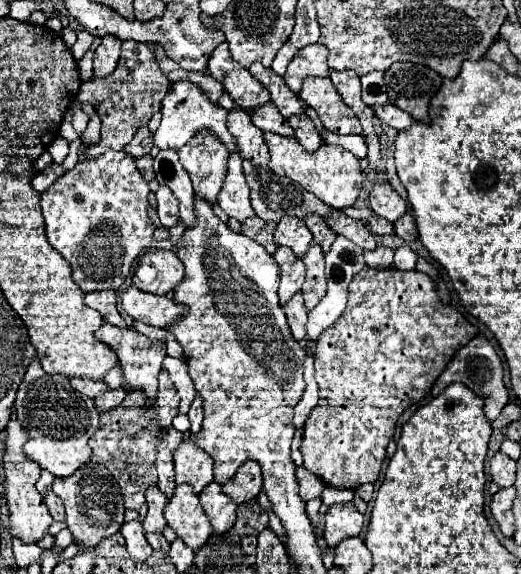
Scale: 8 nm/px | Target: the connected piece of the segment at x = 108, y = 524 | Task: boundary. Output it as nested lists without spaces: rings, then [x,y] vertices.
[[[89,462],[69,478],[55,478],[53,492],[65,504],[67,528],[71,530],[73,542],[79,546],[79,552],[95,548],[103,538],[117,534],[119,528],[123,526],[125,506],[121,488],[105,466],[93,466],[93,462]]]

